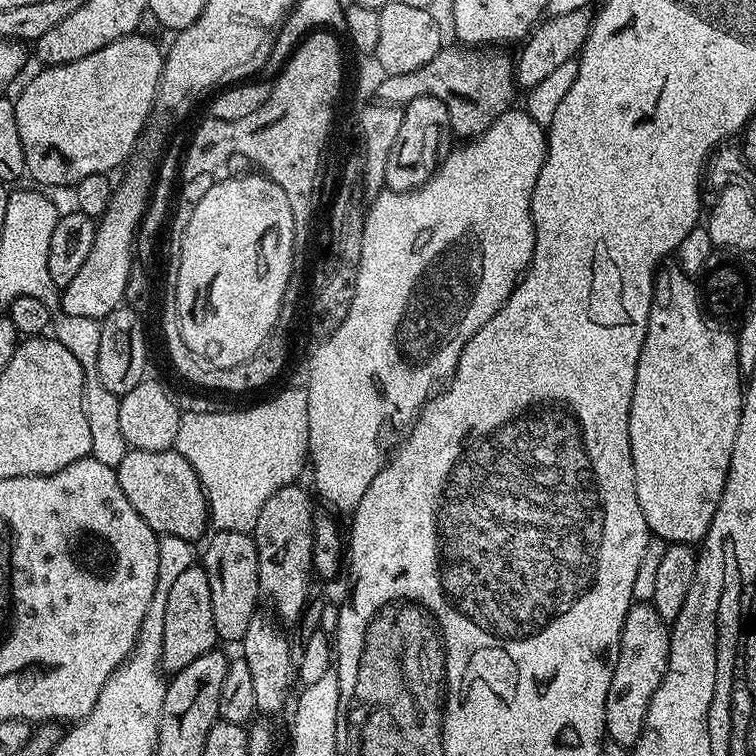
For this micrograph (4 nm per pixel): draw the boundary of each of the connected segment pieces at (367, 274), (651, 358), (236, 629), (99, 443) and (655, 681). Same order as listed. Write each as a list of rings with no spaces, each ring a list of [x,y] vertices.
[[[572,60],[572,61],[570,61],[570,62],[564,62],[564,63],[562,63],[562,65],[561,65],[561,66],[558,66],[558,67],[557,67],[557,69],[555,69],[555,70],[554,70],[554,71],[553,71],[553,73],[551,73],[551,74],[550,74],[550,75],[549,75],[549,77],[545,77],[545,79],[544,79],[544,81],[541,81],[541,82],[540,82],[540,83],[539,83],[539,84],[538,84],[538,86],[534,86],[534,87],[533,87],[533,88],[532,88],[532,89],[529,89],[529,90],[528,90],[528,91],[527,91],[527,94],[526,94],[526,96],[528,96],[528,98],[527,98],[527,100],[526,100],[526,106],[527,106],[527,108],[528,108],[528,112],[529,112],[529,114],[530,114],[530,116],[527,116],[527,114],[526,114],[526,113],[524,113],[524,112],[516,112],[516,111],[517,111],[517,110],[509,110],[509,111],[506,111],[506,112],[504,112],[504,113],[503,113],[503,114],[502,114],[502,115],[500,115],[500,116],[499,116],[499,118],[497,118],[497,120],[495,120],[495,121],[494,121],[494,122],[493,122],[493,123],[492,123],[492,125],[491,125],[491,126],[490,126],[490,127],[489,127],[489,128],[487,128],[487,130],[485,130],[485,132],[484,132],[484,133],[483,133],[483,134],[481,134],[481,135],[480,135],[480,136],[477,136],[477,137],[475,137],[475,138],[472,138],[472,139],[469,139],[469,140],[468,140],[468,141],[467,141],[467,142],[464,142],[464,143],[461,143],[461,144],[464,144],[464,145],[462,145],[462,146],[461,146],[461,148],[456,148],[456,147],[453,147],[453,148],[452,148],[452,149],[451,149],[451,151],[449,151],[449,152],[448,152],[448,153],[447,153],[447,155],[445,155],[445,156],[444,156],[444,157],[443,157],[443,159],[441,159],[441,162],[440,162],[440,166],[439,166],[439,168],[437,168],[437,170],[436,170],[436,173],[434,173],[434,175],[433,175],[433,176],[432,176],[432,177],[430,177],[430,178],[429,178],[429,180],[428,180],[428,181],[427,181],[427,182],[426,182],[426,183],[424,183],[424,185],[422,185],[422,187],[420,187],[420,188],[415,188],[415,189],[414,189],[414,191],[412,191],[412,192],[390,192],[390,191],[387,191],[387,190],[385,190],[385,191],[383,191],[383,192],[380,192],[380,193],[379,193],[379,194],[377,194],[377,196],[376,196],[376,197],[374,197],[374,199],[373,199],[373,200],[372,200],[372,201],[371,201],[371,203],[372,203],[372,206],[371,206],[371,207],[370,207],[370,206],[368,206],[368,207],[367,207],[367,210],[366,210],[366,217],[365,217],[365,220],[364,220],[364,233],[363,233],[363,234],[362,234],[362,254],[361,254],[361,265],[360,265],[360,266],[358,266],[358,282],[357,282],[357,290],[355,290],[355,292],[354,292],[354,300],[353,300],[353,301],[352,301],[352,303],[351,303],[351,305],[350,305],[350,310],[349,310],[349,313],[348,313],[348,314],[346,314],[346,318],[345,318],[345,321],[344,321],[344,322],[342,322],[342,324],[341,324],[341,325],[340,325],[340,326],[338,326],[338,328],[337,328],[337,329],[336,329],[336,330],[334,330],[334,332],[333,332],[333,333],[330,333],[330,334],[329,334],[329,335],[328,335],[328,337],[327,337],[327,339],[321,339],[321,340],[320,340],[320,341],[319,341],[319,343],[317,343],[317,344],[316,344],[316,345],[318,345],[318,346],[317,346],[317,348],[316,348],[316,353],[314,353],[314,354],[313,354],[313,356],[312,356],[312,357],[310,357],[310,358],[309,358],[309,360],[308,360],[308,384],[307,384],[307,383],[306,383],[306,391],[307,391],[307,394],[308,394],[308,455],[309,455],[309,457],[310,457],[310,472],[311,472],[311,468],[312,468],[312,472],[313,472],[313,474],[314,474],[314,475],[316,475],[316,488],[317,488],[317,489],[316,489],[316,488],[315,488],[315,491],[316,491],[316,492],[317,492],[317,493],[318,493],[318,496],[319,496],[319,492],[318,492],[318,491],[320,491],[320,496],[321,496],[321,498],[322,498],[322,499],[324,499],[324,500],[325,500],[325,502],[326,502],[326,503],[328,503],[328,504],[329,504],[329,506],[330,506],[330,507],[332,507],[332,508],[337,508],[337,510],[338,510],[338,511],[340,511],[340,512],[344,512],[344,514],[350,514],[350,513],[351,513],[351,512],[352,512],[352,511],[353,511],[353,510],[355,510],[355,509],[356,509],[356,507],[357,507],[357,506],[358,506],[358,502],[362,502],[362,494],[366,494],[366,490],[370,490],[370,482],[374,482],[374,478],[375,478],[375,477],[376,477],[376,475],[377,475],[377,474],[378,474],[378,470],[379,470],[379,469],[380,469],[380,468],[383,468],[383,467],[384,467],[384,462],[385,462],[385,459],[386,459],[386,452],[385,452],[385,453],[384,453],[384,431],[386,431],[386,430],[387,430],[387,428],[388,428],[388,423],[390,423],[390,422],[391,422],[391,420],[392,420],[392,424],[393,424],[393,426],[394,426],[394,427],[396,427],[396,428],[401,428],[401,430],[404,430],[404,429],[407,429],[407,428],[408,428],[408,427],[409,427],[409,425],[411,425],[411,424],[412,424],[412,423],[413,423],[413,421],[415,421],[415,419],[416,419],[416,417],[417,417],[417,416],[419,416],[419,414],[420,414],[420,410],[421,410],[421,408],[423,408],[423,407],[424,407],[424,405],[425,405],[425,404],[427,404],[427,403],[428,403],[428,401],[429,401],[429,400],[431,400],[431,399],[432,399],[432,397],[433,397],[433,395],[434,395],[434,393],[435,393],[435,392],[436,392],[436,391],[437,391],[437,389],[439,389],[439,388],[440,388],[440,387],[441,387],[441,384],[442,384],[442,382],[447,382],[447,381],[449,381],[449,380],[451,380],[451,378],[452,378],[452,376],[453,376],[453,374],[454,374],[454,373],[456,373],[456,367],[457,367],[457,366],[458,366],[458,358],[459,358],[459,357],[460,357],[460,355],[461,355],[461,354],[462,354],[462,350],[463,350],[463,349],[464,349],[464,344],[465,344],[465,342],[467,342],[467,340],[469,340],[469,339],[470,339],[470,338],[474,338],[474,334],[478,334],[478,330],[482,330],[482,326],[486,326],[486,322],[490,322],[490,318],[494,318],[494,314],[498,314],[498,310],[499,310],[499,309],[500,309],[500,308],[501,308],[501,307],[502,307],[502,306],[503,306],[503,305],[504,305],[504,303],[505,303],[505,302],[506,302],[506,298],[507,298],[507,297],[508,297],[508,296],[509,296],[509,295],[510,295],[510,294],[511,294],[511,292],[513,292],[513,290],[515,290],[515,288],[516,288],[516,282],[517,282],[517,280],[519,280],[519,279],[520,279],[520,277],[521,277],[521,276],[523,276],[523,275],[524,275],[524,273],[525,273],[525,271],[526,271],[526,269],[527,269],[527,266],[528,266],[528,263],[529,263],[529,262],[530,262],[530,261],[531,261],[531,260],[532,260],[532,255],[533,255],[533,254],[534,254],[534,242],[535,242],[535,241],[536,241],[536,235],[535,235],[535,234],[534,234],[534,226],[533,226],[533,225],[532,225],[532,195],[533,195],[533,194],[534,194],[534,182],[538,182],[538,174],[539,174],[539,173],[540,173],[540,171],[541,171],[541,170],[542,170],[542,166],[543,166],[543,165],[544,165],[544,154],[545,154],[545,151],[546,151],[546,132],[545,132],[545,129],[544,129],[544,128],[547,128],[547,127],[548,127],[548,125],[549,125],[549,124],[550,124],[550,122],[552,122],[552,121],[553,121],[553,118],[554,118],[554,113],[555,113],[555,111],[556,111],[556,110],[558,110],[558,105],[559,105],[559,103],[560,103],[560,102],[562,102],[562,99],[563,99],[563,98],[566,98],[566,93],[567,93],[567,91],[569,91],[569,90],[570,90],[570,88],[571,88],[571,86],[574,86],[574,78],[578,78],[578,66],[579,66],[579,64],[580,64],[580,63],[579,63],[579,61],[576,61],[576,60],[575,60],[575,61],[573,61],[573,60]]]
[[[678,266],[668,267],[661,267],[656,273],[648,329],[642,342],[642,354],[638,354],[628,423],[630,450],[638,506],[642,506],[649,533],[668,544],[696,546],[710,530],[714,510],[718,510],[724,483],[728,481],[734,438],[738,438],[738,422],[744,409],[745,385],[738,366],[736,332],[727,332],[724,329],[727,327],[717,326],[711,319],[708,321],[704,317],[706,308],[697,281]]]
[[[216,532],[208,549],[202,552],[202,567],[210,578],[210,606],[214,606],[214,630],[221,641],[244,639],[246,626],[258,614],[256,603],[262,600],[258,582],[258,550],[247,532]]]
[[[60,318],[60,321],[58,321],[57,324],[55,321],[54,324],[54,338],[58,342],[62,342],[62,346],[66,346],[66,350],[70,350],[70,354],[74,354],[74,358],[78,358],[78,362],[82,366],[82,374],[84,375],[84,409],[86,410],[86,423],[88,428],[90,429],[90,454],[98,462],[103,462],[103,464],[105,464],[106,466],[110,466],[111,468],[117,468],[120,464],[120,459],[124,457],[126,445],[124,439],[122,438],[122,430],[118,426],[118,410],[120,409],[120,397],[115,396],[114,394],[110,394],[110,390],[106,390],[106,386],[102,386],[102,382],[98,378],[98,362],[96,361],[96,359],[98,358],[98,342],[102,342],[102,334],[100,333],[100,321],[82,320],[79,318]]]
[[[633,602],[622,626],[622,642],[618,650],[618,666],[614,666],[614,678],[610,678],[610,690],[606,690],[606,718],[604,731],[609,741],[621,744],[625,750],[636,747],[646,722],[646,710],[650,710],[650,698],[662,682],[670,658],[669,621],[654,610],[651,602]]]

